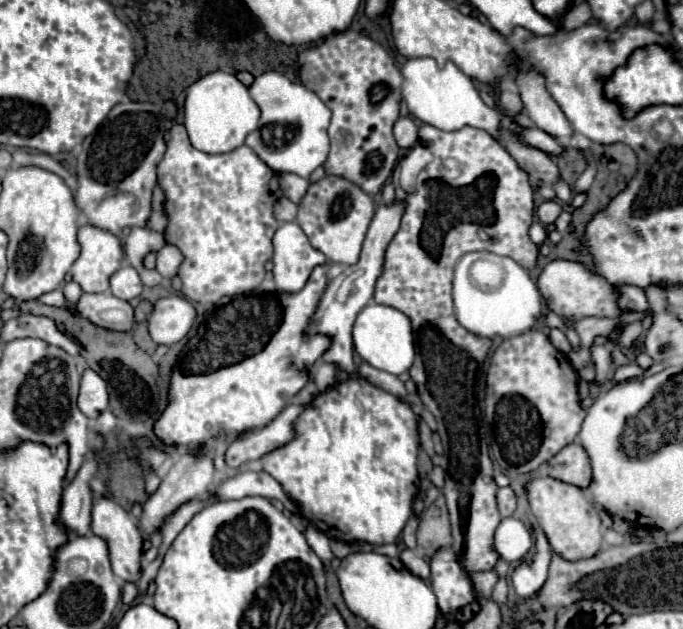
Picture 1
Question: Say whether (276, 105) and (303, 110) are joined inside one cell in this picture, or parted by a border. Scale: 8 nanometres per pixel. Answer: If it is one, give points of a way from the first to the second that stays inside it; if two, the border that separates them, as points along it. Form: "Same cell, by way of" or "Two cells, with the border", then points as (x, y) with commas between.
Same cell, by way of (290, 108)

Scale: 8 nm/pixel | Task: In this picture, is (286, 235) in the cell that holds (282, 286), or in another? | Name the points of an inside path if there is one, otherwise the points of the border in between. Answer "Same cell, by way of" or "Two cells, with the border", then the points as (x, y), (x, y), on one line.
Same cell, by way of (292, 276)

